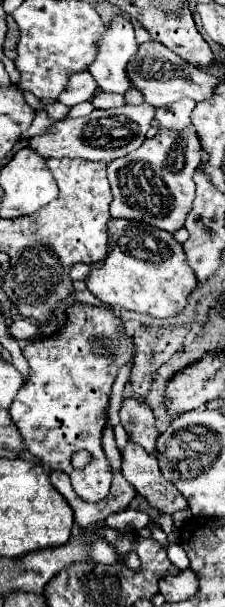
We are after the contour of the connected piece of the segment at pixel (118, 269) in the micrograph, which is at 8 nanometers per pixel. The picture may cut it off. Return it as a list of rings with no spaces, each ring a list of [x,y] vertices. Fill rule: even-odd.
[[[109,220],[109,246],[111,248],[107,252],[105,266],[101,270],[95,270],[87,278],[87,288],[103,304],[111,304],[115,308],[125,308],[125,310],[131,310],[131,312],[147,314],[147,316],[153,316],[153,318],[173,318],[173,316],[177,316],[185,310],[189,296],[197,290],[197,276],[189,268],[181,244],[177,244],[175,238],[169,232],[147,226],[145,222]]]

